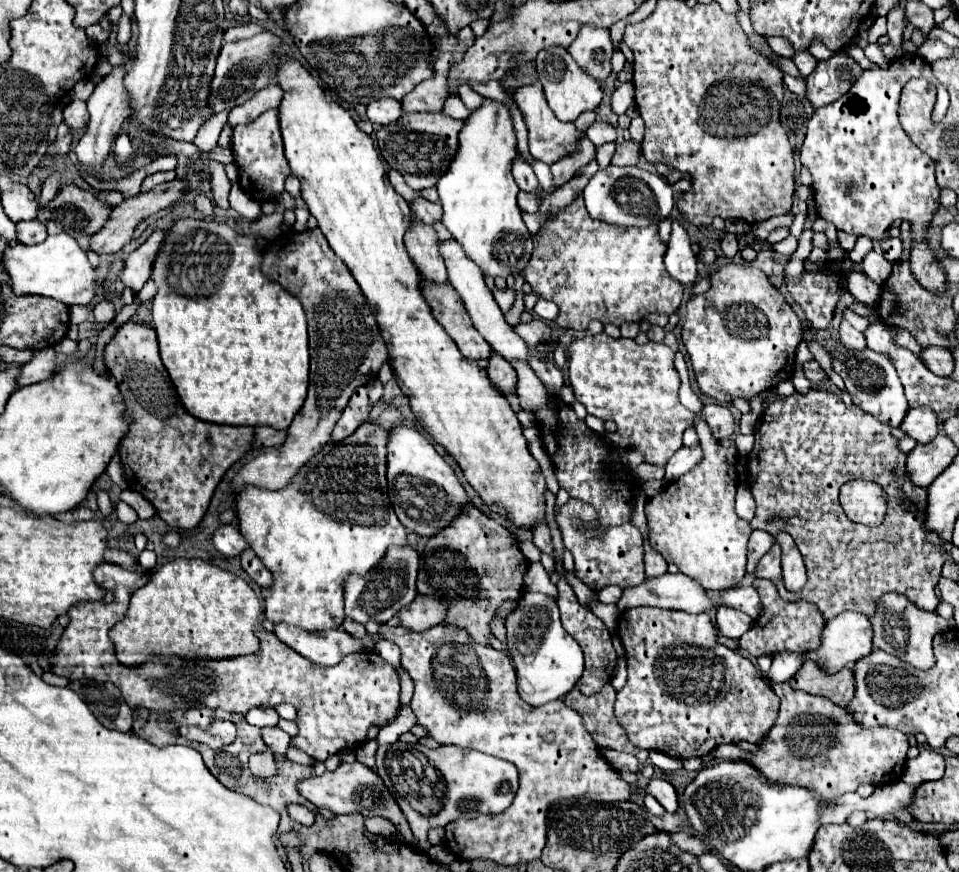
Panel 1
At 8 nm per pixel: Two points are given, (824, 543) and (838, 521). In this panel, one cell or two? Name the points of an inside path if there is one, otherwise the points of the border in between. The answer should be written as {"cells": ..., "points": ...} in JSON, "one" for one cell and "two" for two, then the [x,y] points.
{"cells":"one","points":[[818,529]]}

